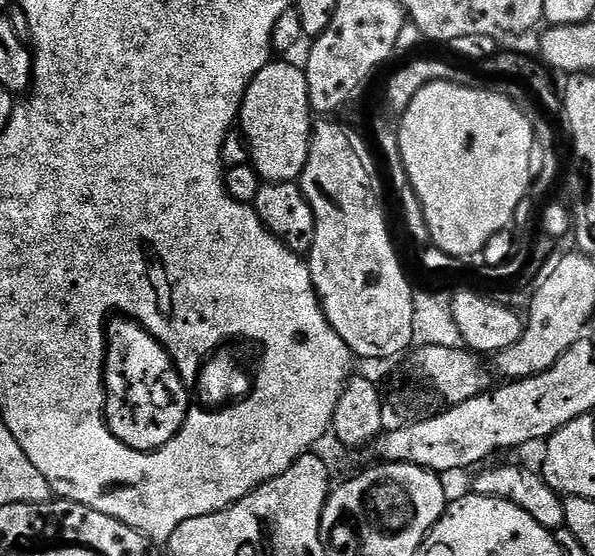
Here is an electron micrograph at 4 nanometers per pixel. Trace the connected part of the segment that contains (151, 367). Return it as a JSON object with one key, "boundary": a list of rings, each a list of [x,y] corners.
{"boundary":[[[128,316],[114,317],[112,321],[108,323],[105,332],[105,422],[109,426],[109,431],[111,431],[118,440],[130,446],[132,450],[144,450],[146,452],[159,450],[162,446],[166,446],[166,444],[181,431],[181,426],[189,417],[191,403],[189,403],[189,394],[185,389],[187,389],[187,383],[177,370],[177,365],[173,363],[173,358],[146,332],[141,323],[133,321],[133,319]]]}

